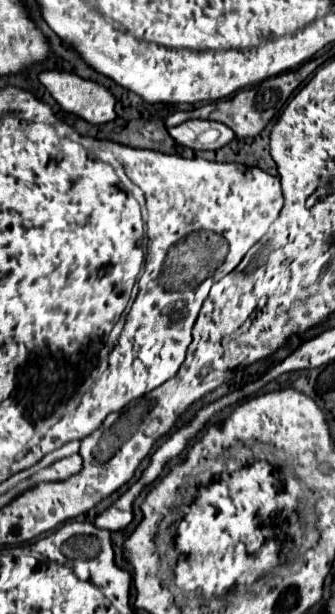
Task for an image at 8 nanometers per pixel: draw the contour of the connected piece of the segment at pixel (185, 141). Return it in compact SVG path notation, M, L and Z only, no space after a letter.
M186 120L168 132L180 146L192 150L218 150L236 138L226 124L214 120Z

